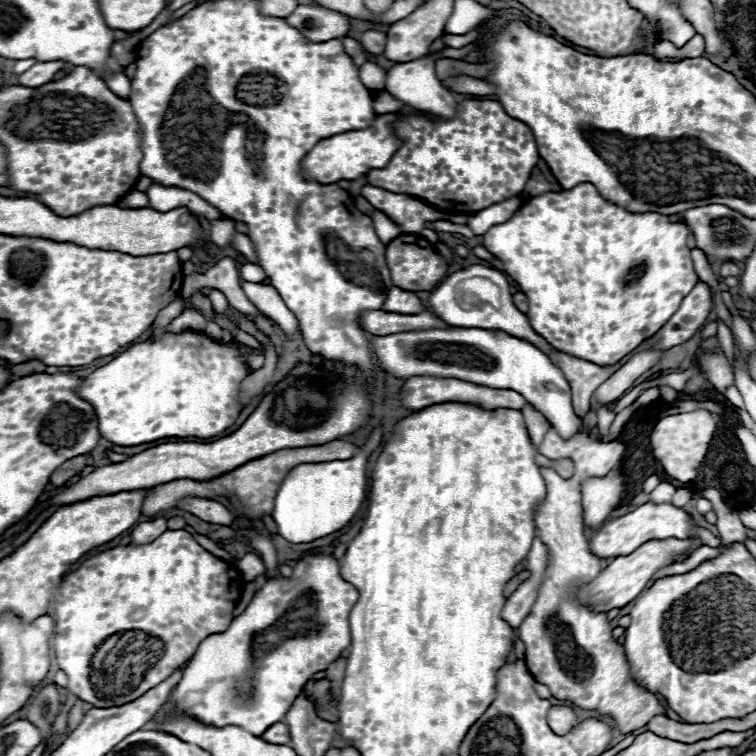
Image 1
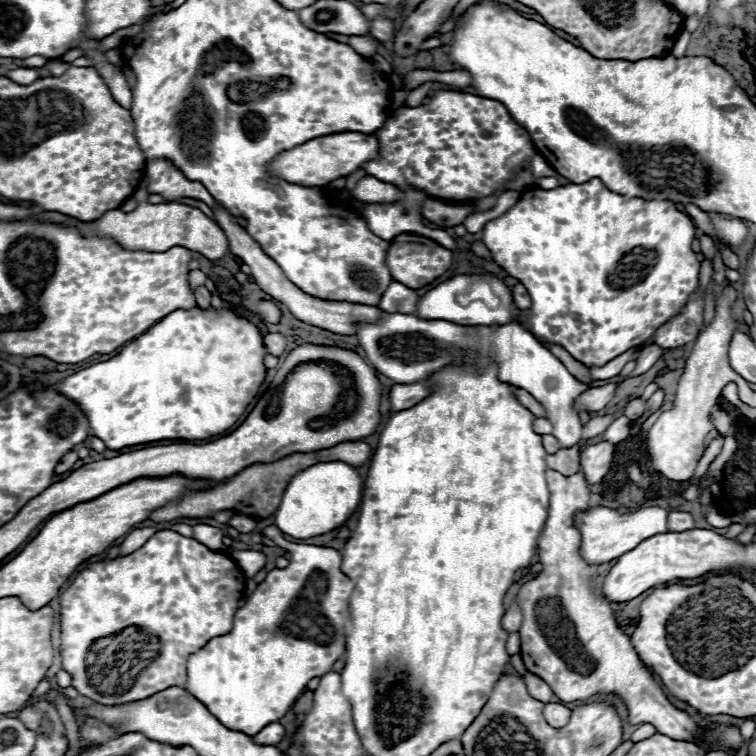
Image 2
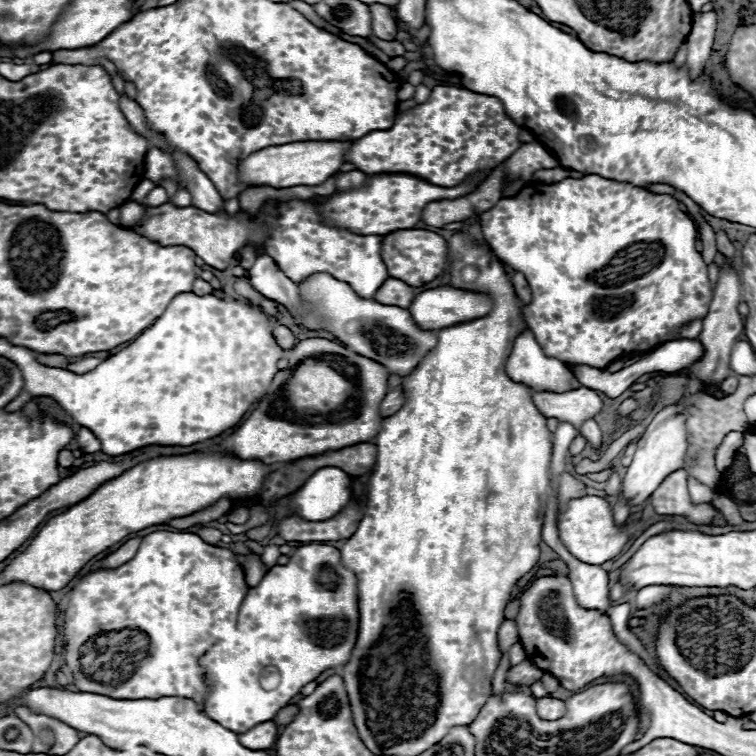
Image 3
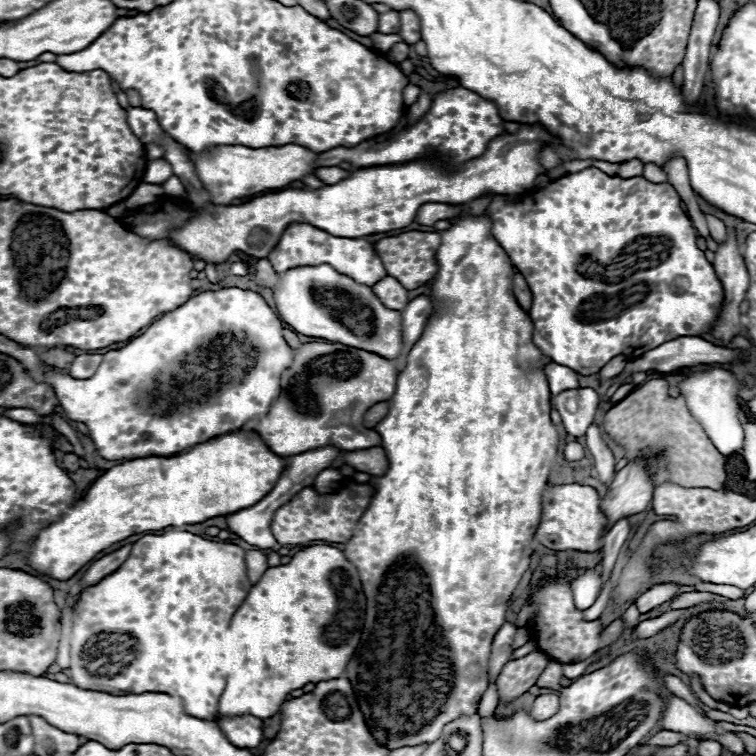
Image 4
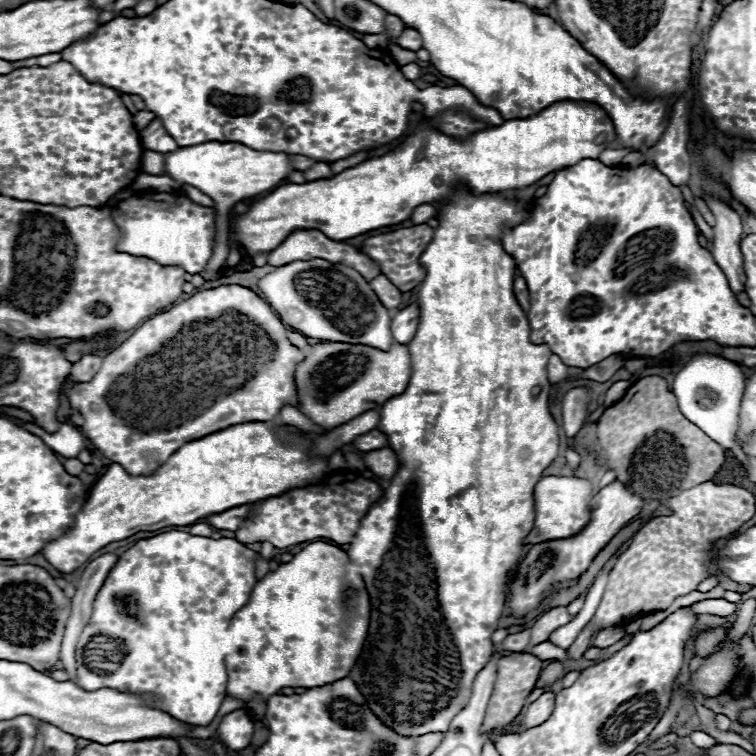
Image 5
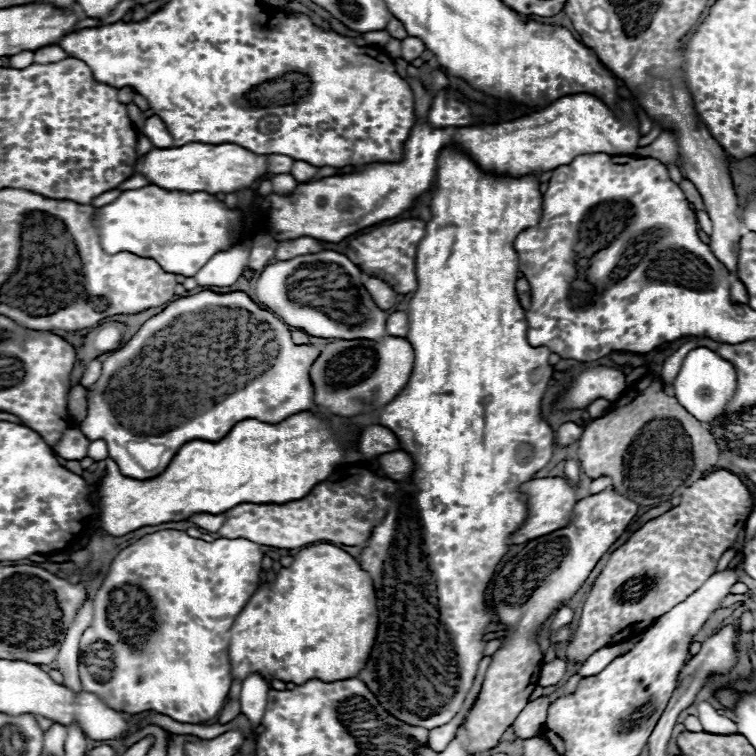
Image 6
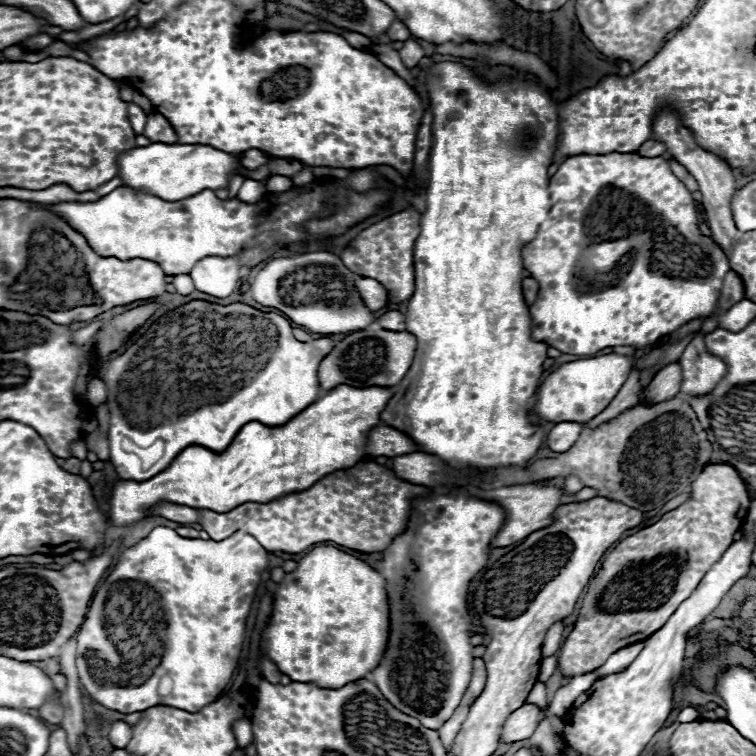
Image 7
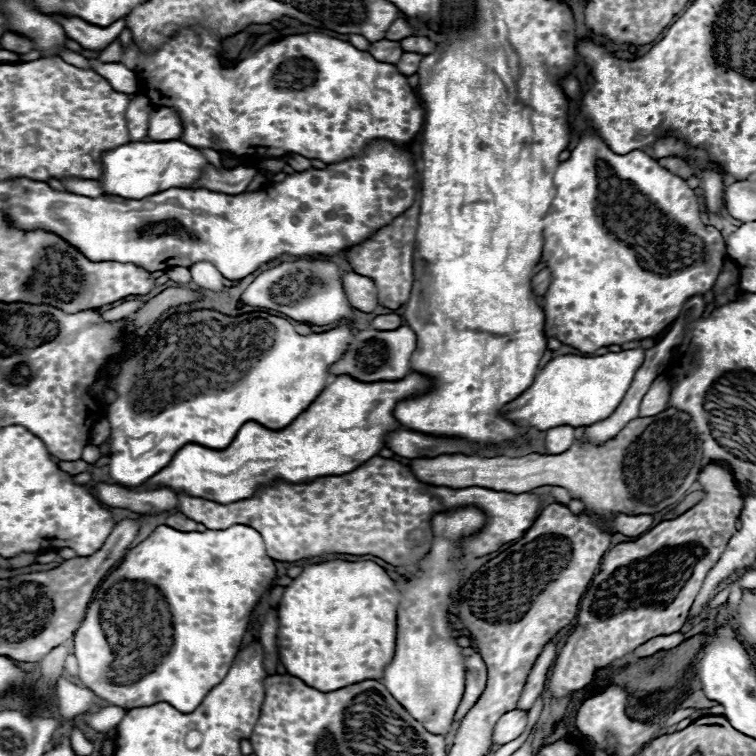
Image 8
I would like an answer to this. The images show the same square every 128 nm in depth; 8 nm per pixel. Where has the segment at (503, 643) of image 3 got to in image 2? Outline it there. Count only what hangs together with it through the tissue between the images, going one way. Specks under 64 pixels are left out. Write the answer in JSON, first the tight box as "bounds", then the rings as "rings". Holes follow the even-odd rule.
{"bounds":[502,602,522,634],"rings":[[[512,602],[512,606],[508,608],[508,612],[506,612],[504,618],[502,618],[502,628],[504,628],[508,634],[512,634],[512,632],[518,632],[520,624],[522,624],[522,612],[520,612],[518,604]]]}

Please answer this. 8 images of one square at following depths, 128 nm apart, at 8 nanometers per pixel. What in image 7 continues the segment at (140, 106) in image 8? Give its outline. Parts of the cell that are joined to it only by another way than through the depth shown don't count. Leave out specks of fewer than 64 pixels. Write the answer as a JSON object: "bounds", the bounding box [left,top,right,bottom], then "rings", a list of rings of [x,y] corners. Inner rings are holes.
{"bounds":[128,102,148,134],"rings":[[[130,102],[130,106],[128,106],[128,118],[130,118],[130,124],[132,124],[134,132],[136,134],[142,134],[144,132],[144,126],[146,126],[146,118],[148,118],[146,112],[138,104]]]}

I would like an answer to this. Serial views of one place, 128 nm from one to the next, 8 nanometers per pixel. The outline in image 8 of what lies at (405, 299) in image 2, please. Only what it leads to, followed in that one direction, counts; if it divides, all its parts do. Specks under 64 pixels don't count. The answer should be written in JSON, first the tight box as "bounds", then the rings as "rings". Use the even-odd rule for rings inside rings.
{"bounds":[342,272,378,312],"rings":[[[348,272],[348,274],[342,276],[342,286],[344,286],[348,302],[356,310],[372,312],[378,306],[374,282],[366,280],[366,276],[358,276],[356,272]]]}

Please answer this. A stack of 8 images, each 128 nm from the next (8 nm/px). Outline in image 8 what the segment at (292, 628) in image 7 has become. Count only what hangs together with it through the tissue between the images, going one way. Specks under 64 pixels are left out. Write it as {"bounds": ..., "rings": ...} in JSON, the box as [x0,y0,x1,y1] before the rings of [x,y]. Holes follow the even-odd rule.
{"bounds":[278,560,402,692],"rings":[[[332,560],[306,566],[302,574],[286,586],[278,606],[278,654],[288,674],[322,692],[332,692],[364,680],[380,680],[384,668],[394,658],[396,610],[400,600],[402,594],[394,580],[376,562]]]}

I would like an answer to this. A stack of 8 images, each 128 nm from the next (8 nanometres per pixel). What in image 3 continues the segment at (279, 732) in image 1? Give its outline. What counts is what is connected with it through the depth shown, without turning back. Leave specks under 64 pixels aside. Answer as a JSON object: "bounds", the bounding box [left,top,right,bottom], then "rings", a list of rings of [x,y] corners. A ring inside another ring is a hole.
{"bounds":[238,722,278,750],"rings":[[[262,722],[250,728],[248,732],[238,734],[238,740],[250,750],[266,750],[276,742],[276,734],[278,734],[278,728],[274,726],[274,722]]]}

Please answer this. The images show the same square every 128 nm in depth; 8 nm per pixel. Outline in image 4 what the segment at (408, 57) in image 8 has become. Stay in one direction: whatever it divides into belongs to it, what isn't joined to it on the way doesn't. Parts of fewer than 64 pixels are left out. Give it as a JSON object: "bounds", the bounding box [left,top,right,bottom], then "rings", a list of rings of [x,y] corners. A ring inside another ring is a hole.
{"bounds":[400,10,420,44],"rings":[[[406,10],[406,12],[400,12],[400,20],[402,20],[402,26],[400,26],[402,42],[416,44],[420,40],[420,20],[418,20],[418,16],[414,12]]]}

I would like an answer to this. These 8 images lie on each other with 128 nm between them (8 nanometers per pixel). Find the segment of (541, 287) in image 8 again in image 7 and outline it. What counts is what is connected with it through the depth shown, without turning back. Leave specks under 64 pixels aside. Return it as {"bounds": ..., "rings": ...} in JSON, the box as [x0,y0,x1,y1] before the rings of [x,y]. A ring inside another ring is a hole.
{"bounds":[522,278,538,304],"rings":[[[524,278],[522,280],[522,288],[524,288],[524,300],[526,304],[532,304],[538,296],[538,282],[534,278]]]}

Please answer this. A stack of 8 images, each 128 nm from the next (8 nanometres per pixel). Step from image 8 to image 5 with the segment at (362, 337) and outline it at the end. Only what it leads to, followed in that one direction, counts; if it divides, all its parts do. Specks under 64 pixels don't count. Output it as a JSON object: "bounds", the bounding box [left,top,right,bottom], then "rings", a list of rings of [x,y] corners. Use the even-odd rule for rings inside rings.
{"bounds":[296,342,410,430],"rings":[[[324,342],[310,348],[306,360],[296,368],[300,410],[316,424],[330,430],[368,410],[380,408],[390,396],[406,390],[410,380],[410,354],[406,344],[394,342],[388,352],[364,344]]]}

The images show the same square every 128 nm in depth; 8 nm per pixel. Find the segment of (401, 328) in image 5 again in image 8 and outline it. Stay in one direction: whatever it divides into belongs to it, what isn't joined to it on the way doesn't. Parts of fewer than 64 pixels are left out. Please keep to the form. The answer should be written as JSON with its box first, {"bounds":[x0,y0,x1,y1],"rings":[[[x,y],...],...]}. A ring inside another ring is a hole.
{"bounds":[372,314,402,330],"rings":[[[382,314],[372,320],[374,330],[396,330],[402,326],[402,318],[398,314]]]}

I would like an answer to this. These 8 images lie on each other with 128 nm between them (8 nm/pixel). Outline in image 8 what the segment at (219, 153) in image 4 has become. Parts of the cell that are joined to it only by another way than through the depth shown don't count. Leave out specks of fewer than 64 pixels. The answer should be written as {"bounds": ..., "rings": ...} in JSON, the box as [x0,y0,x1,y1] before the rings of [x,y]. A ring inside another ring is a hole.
{"bounds":[98,140,206,198],"rings":[[[166,140],[166,142],[130,142],[118,148],[106,150],[102,154],[102,176],[98,178],[104,194],[116,194],[126,198],[146,198],[154,192],[162,192],[166,188],[188,188],[194,180],[198,180],[202,168],[206,166],[206,158],[194,146],[188,146],[182,140]]]}

